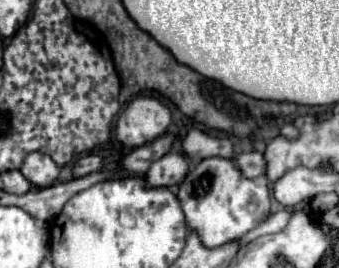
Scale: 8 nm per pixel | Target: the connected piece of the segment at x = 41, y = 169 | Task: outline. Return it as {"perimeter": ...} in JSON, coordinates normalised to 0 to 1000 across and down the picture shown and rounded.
{"perimeter":[[[86,571],[56,631],[80,675],[91,675],[103,698],[145,698],[162,683],[174,653],[174,623],[162,601],[133,571]]]}

